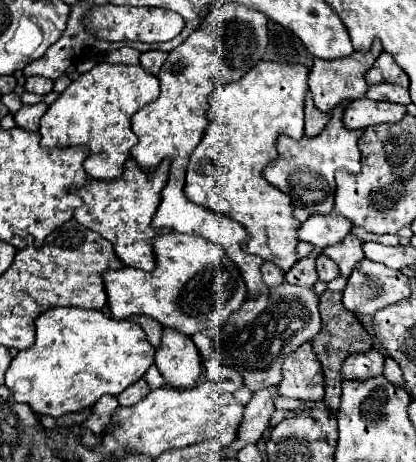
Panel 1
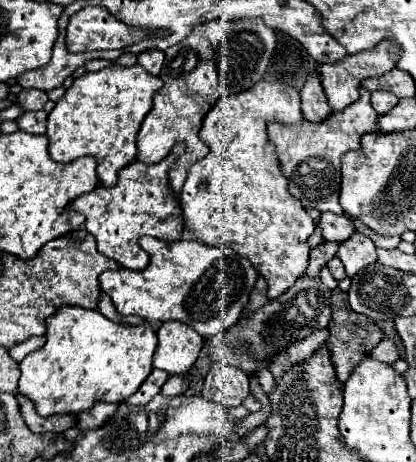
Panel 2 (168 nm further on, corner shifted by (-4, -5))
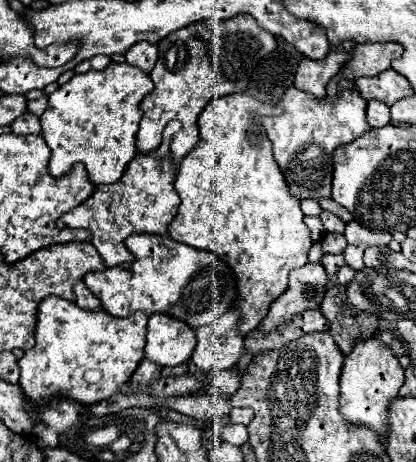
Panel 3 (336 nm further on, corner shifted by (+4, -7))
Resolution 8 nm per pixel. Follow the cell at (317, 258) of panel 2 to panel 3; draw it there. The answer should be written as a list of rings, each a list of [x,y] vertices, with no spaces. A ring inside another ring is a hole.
[[[330,232],[330,234],[326,234],[324,240],[322,240],[322,248],[324,248],[326,254],[340,254],[340,252],[344,252],[346,246],[348,246],[348,244],[346,244],[344,234]]]

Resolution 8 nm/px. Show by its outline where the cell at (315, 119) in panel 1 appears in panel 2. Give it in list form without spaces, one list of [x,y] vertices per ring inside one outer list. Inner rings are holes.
[[[310,74],[304,88],[300,90],[300,96],[302,96],[302,114],[308,122],[324,122],[332,110],[328,108],[328,102],[324,98],[324,90],[320,86],[320,78],[318,74]]]

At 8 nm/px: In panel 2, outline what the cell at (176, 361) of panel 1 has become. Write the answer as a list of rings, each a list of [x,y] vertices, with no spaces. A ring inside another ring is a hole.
[[[164,322],[158,328],[158,348],[154,352],[154,368],[166,370],[170,376],[186,376],[204,346],[200,334],[182,322]]]

